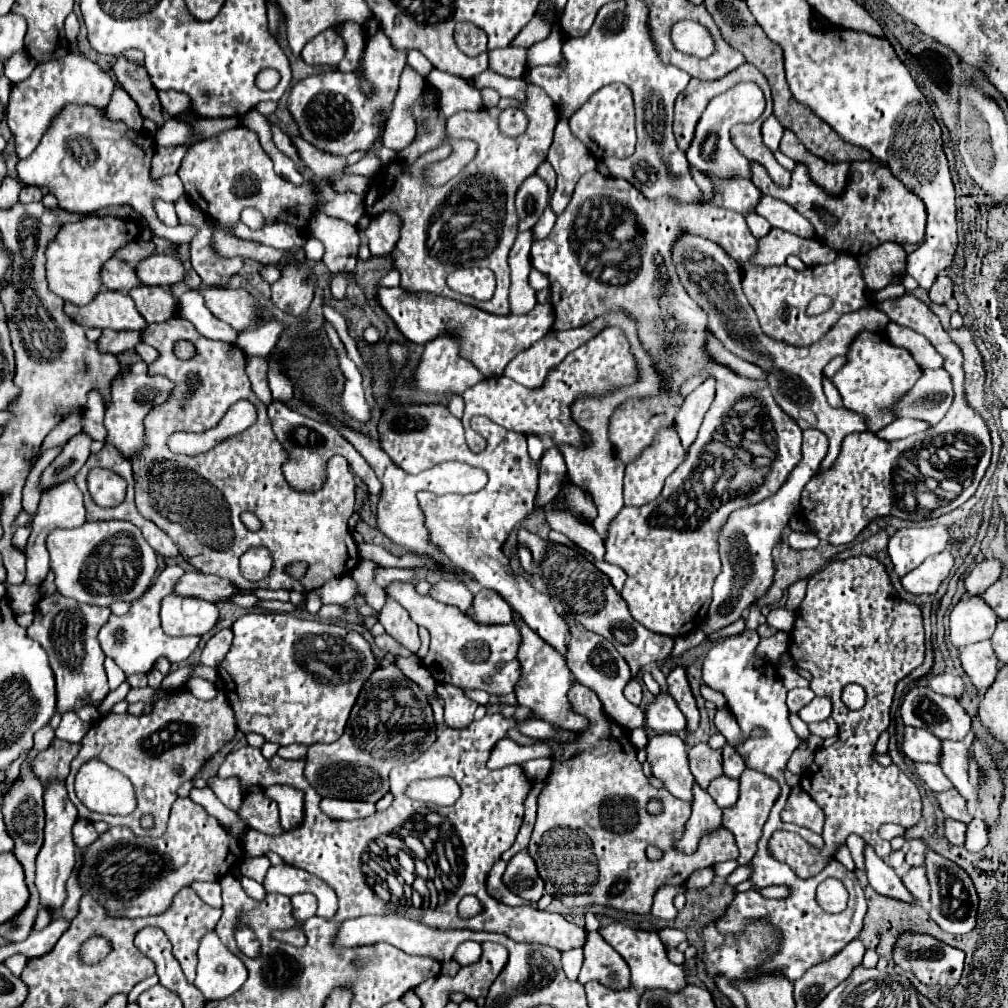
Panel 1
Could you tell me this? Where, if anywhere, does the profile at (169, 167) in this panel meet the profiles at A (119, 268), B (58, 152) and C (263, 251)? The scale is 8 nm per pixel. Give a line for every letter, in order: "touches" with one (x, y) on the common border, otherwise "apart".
A: apart
B: touches (150, 168)
C: touches (182, 160)

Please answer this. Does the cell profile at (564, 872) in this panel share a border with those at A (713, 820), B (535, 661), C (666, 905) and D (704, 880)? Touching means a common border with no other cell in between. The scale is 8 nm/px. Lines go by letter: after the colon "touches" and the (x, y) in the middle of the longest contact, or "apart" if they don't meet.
A: touches (699, 839)
B: touches (573, 709)
C: touches (658, 889)
D: touches (695, 871)

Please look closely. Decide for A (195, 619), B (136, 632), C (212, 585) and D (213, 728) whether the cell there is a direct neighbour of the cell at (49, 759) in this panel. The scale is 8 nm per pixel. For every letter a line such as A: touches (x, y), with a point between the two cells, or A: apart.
A: apart
B: apart
C: apart
D: touches (72, 760)

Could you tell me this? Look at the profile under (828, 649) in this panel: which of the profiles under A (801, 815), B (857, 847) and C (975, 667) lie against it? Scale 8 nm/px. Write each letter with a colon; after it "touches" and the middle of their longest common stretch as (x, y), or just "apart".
A: touches (817, 806)
B: touches (856, 835)
C: apart

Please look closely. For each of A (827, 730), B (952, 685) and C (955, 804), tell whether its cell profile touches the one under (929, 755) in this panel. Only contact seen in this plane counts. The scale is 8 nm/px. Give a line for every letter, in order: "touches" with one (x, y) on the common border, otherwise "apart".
A: apart
B: apart
C: apart

